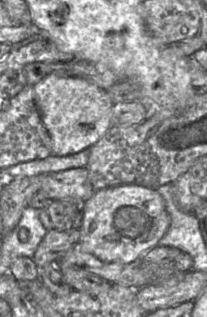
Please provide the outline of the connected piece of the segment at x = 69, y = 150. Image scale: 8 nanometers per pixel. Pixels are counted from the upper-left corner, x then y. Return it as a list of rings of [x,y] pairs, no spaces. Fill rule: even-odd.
[[[50,74],[33,86],[35,104],[52,141],[53,156],[68,156],[89,150],[111,127],[114,103],[106,90],[75,76]]]

